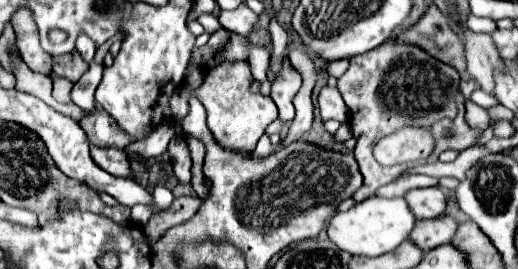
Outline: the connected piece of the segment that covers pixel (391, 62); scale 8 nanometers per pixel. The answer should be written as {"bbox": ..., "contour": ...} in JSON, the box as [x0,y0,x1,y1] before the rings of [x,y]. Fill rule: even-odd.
{"bbox":[337,38,481,202],"contour":[[[395,38],[367,54],[353,56],[349,60],[349,68],[339,78],[337,88],[349,108],[349,126],[353,138],[357,140],[353,156],[357,158],[361,174],[365,178],[363,186],[355,194],[357,202],[373,196],[377,188],[397,178],[397,168],[383,168],[373,158],[373,146],[381,138],[405,126],[429,128],[435,138],[435,148],[425,162],[437,162],[439,154],[445,150],[463,152],[481,138],[481,130],[471,128],[463,112],[457,112],[455,96],[459,92],[459,82],[461,76],[457,70],[453,70],[453,66],[441,64],[441,60],[433,60],[433,56],[421,52],[421,48],[413,44],[399,44]],[[447,130],[451,130],[453,136],[449,140],[441,140],[441,134]]]}

